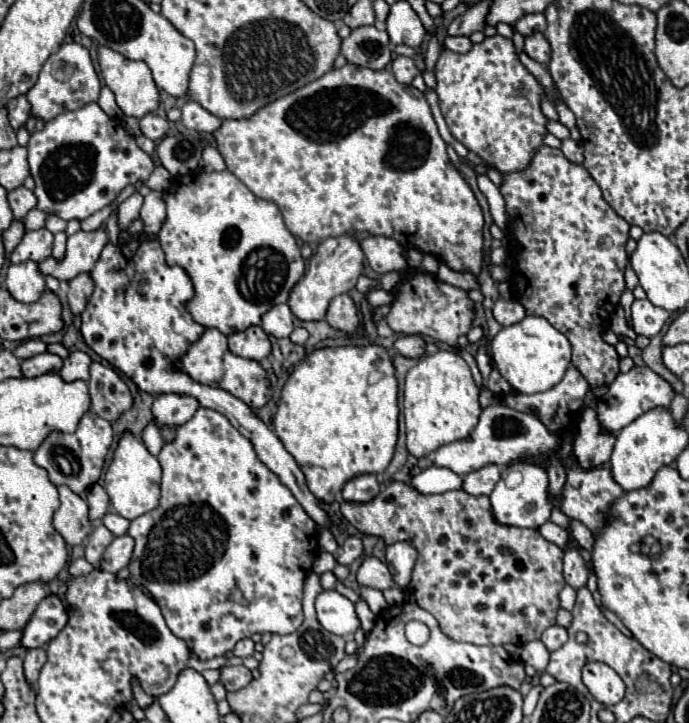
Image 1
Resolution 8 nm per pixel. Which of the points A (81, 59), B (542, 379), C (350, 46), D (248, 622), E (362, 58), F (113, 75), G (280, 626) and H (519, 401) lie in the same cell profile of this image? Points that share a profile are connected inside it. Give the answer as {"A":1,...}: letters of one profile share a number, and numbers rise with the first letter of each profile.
{"A":1,"B":2,"C":3,"D":4,"E":3,"F":5,"G":4,"H":6}

